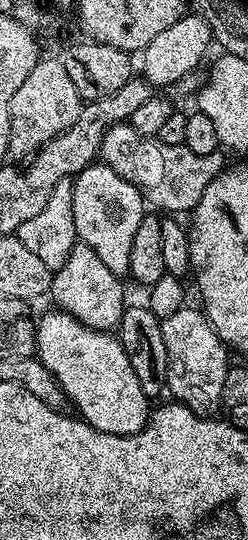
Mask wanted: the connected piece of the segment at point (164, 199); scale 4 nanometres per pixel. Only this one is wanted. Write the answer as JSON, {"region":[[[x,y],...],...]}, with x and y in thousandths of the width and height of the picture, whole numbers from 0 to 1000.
{"region":[[[480,228],[415,250],[399,293],[460,313],[496,333],[540,341],[581,363],[585,378],[649,383],[661,394],[786,391],[831,343],[863,335],[911,307],[899,278],[863,283],[782,283],[742,269],[669,269],[641,257],[565,248],[524,228]]]}

